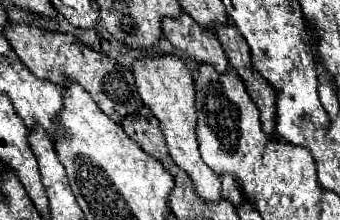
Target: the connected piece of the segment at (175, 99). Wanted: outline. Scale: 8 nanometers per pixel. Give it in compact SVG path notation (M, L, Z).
M162 55L162 57L146 57L142 61L134 63L134 79L140 91L140 97L146 107L154 113L154 117L160 121L162 133L166 137L166 145L170 151L170 157L174 163L184 169L194 187L196 193L206 201L206 203L218 203L222 199L222 183L216 173L210 171L210 167L202 161L200 151L198 151L198 139L196 139L196 87L194 87L194 77L186 69L184 61L180 61L174 55Z

